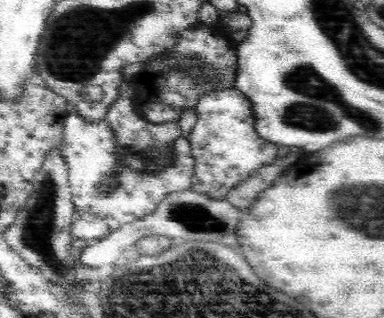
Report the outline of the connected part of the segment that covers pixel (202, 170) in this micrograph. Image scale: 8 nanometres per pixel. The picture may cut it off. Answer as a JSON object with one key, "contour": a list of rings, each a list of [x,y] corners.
{"contour":[[[235,87],[233,90],[213,88],[213,90],[199,95],[194,110],[197,113],[197,121],[191,134],[185,136],[189,141],[190,152],[193,153],[195,161],[194,173],[190,178],[193,190],[207,194],[209,198],[226,198],[227,192],[231,188],[239,182],[249,180],[251,174],[255,174],[257,170],[275,160],[277,152],[279,152],[278,146],[262,140],[255,133],[250,101],[239,89]]]}

